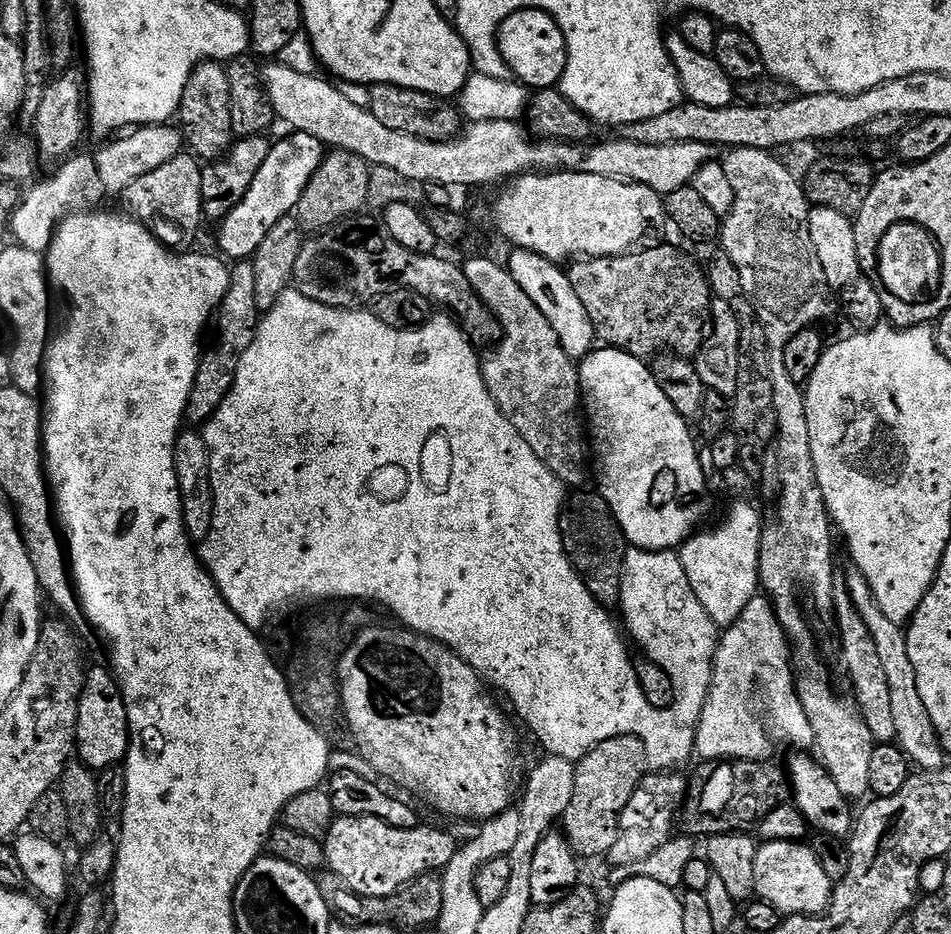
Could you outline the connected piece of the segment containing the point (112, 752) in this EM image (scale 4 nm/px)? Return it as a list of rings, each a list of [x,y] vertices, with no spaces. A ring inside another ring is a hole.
[[[107,667],[87,669],[84,689],[78,706],[75,751],[79,759],[93,770],[112,770],[128,755],[128,706],[120,693],[116,677]],[[105,668],[105,669],[104,669]]]

